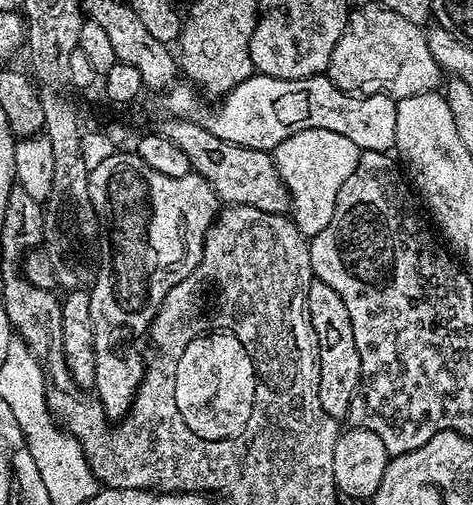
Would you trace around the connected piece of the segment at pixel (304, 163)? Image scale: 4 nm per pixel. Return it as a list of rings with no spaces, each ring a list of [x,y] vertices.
[[[301,128],[273,149],[276,170],[291,195],[289,216],[300,234],[310,238],[329,226],[329,218],[333,218],[337,206],[337,194],[345,178],[357,170],[360,155],[361,150],[345,134],[320,128]]]

